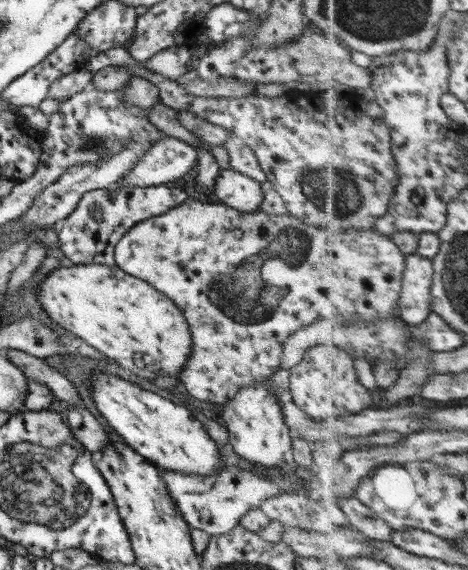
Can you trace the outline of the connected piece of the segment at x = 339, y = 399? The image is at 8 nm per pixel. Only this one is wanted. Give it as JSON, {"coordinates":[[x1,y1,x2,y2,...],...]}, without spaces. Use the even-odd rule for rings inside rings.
{"coordinates":[[325,343,324,345,309,347,301,355,300,361,288,370,290,377,288,377,289,385,287,390,289,391,291,402,314,420,336,419,340,416,360,413,361,411,369,409,372,404,370,390,368,390,358,378,356,358,336,343,333,345]]}

